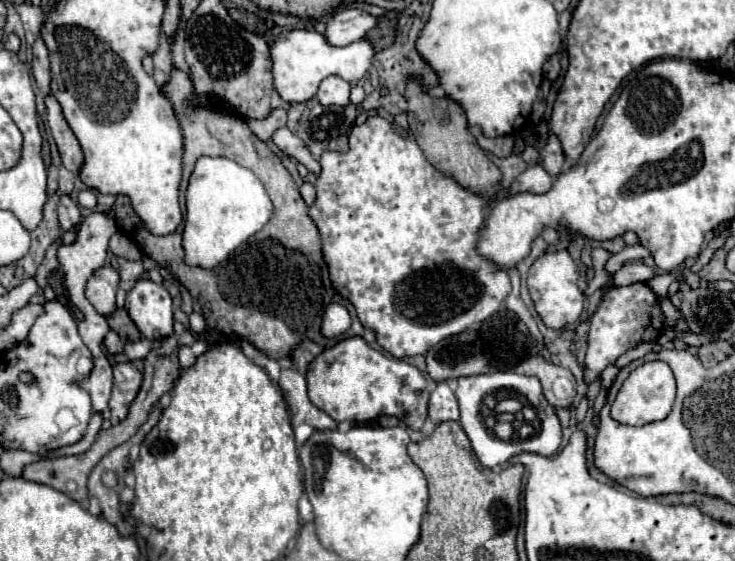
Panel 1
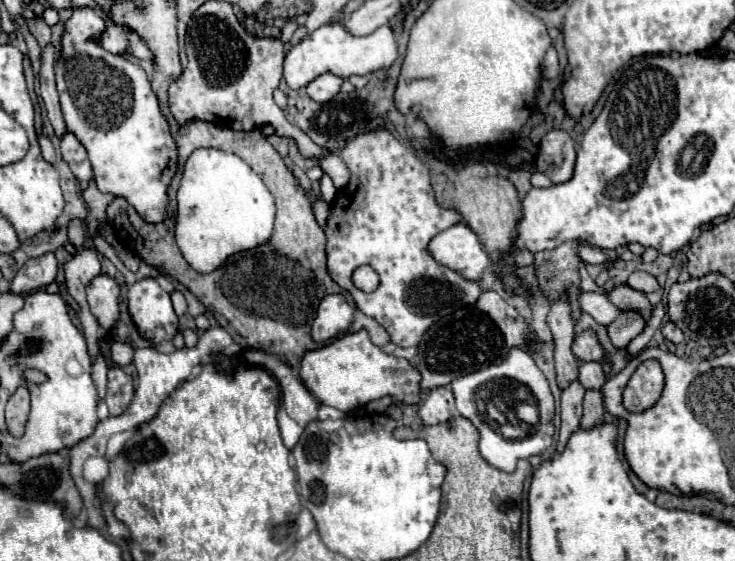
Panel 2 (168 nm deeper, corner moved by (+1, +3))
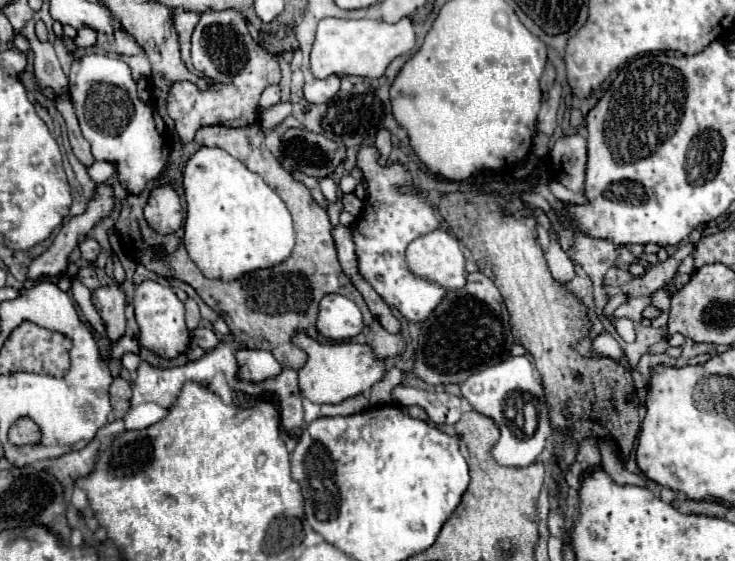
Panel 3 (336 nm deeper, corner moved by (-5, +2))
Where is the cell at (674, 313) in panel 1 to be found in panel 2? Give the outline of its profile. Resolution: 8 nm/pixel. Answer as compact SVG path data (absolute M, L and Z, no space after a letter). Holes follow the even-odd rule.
M616 285L612 291L608 291L608 299L620 311L638 311L646 321L652 319L652 303L648 301L648 297L628 285Z

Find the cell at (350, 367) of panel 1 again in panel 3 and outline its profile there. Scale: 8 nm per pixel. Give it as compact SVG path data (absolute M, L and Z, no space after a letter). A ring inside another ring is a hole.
M296 332L292 342L308 354L308 362L298 370L298 376L302 396L314 404L338 404L370 390L384 376L384 360L378 360L366 344L320 344L308 332Z

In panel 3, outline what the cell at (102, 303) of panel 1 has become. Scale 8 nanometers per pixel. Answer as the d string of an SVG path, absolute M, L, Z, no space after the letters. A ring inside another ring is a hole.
M116 284L112 286L100 286L92 292L92 300L104 320L106 326L106 336L110 342L116 342L124 336L126 330L126 298L124 290Z

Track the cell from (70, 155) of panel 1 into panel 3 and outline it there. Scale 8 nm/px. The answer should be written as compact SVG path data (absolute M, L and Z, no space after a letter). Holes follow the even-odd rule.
M96 162L88 168L88 174L96 184L106 182L114 172L116 172L116 164L112 164L112 162Z

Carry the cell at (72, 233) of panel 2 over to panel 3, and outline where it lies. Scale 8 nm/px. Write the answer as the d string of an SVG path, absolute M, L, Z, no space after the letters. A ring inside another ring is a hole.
M86 238L80 242L80 252L82 252L82 258L88 260L88 262L94 262L96 256L100 254L100 246L94 238Z

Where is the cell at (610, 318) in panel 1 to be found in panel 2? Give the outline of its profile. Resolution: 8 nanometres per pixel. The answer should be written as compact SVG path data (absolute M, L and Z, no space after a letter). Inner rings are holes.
M586 361L578 369L578 383L584 389L602 389L606 377L602 371L602 365L598 361Z

